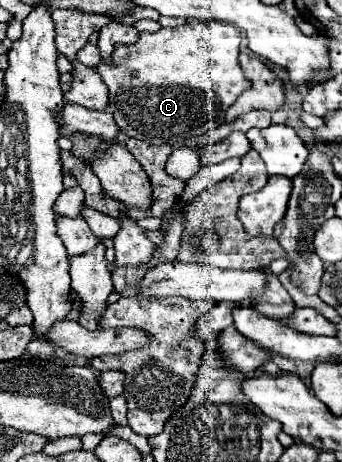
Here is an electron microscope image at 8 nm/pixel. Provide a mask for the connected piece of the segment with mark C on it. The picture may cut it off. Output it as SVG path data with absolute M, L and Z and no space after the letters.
M187 21L175 29L159 29L157 33L141 33L133 45L115 45L111 63L101 61L97 73L109 87L109 111L123 133L147 143L183 145L225 121L225 111L235 103L235 97L251 83L245 79L237 55L241 47L241 33L237 27L221 21Z

